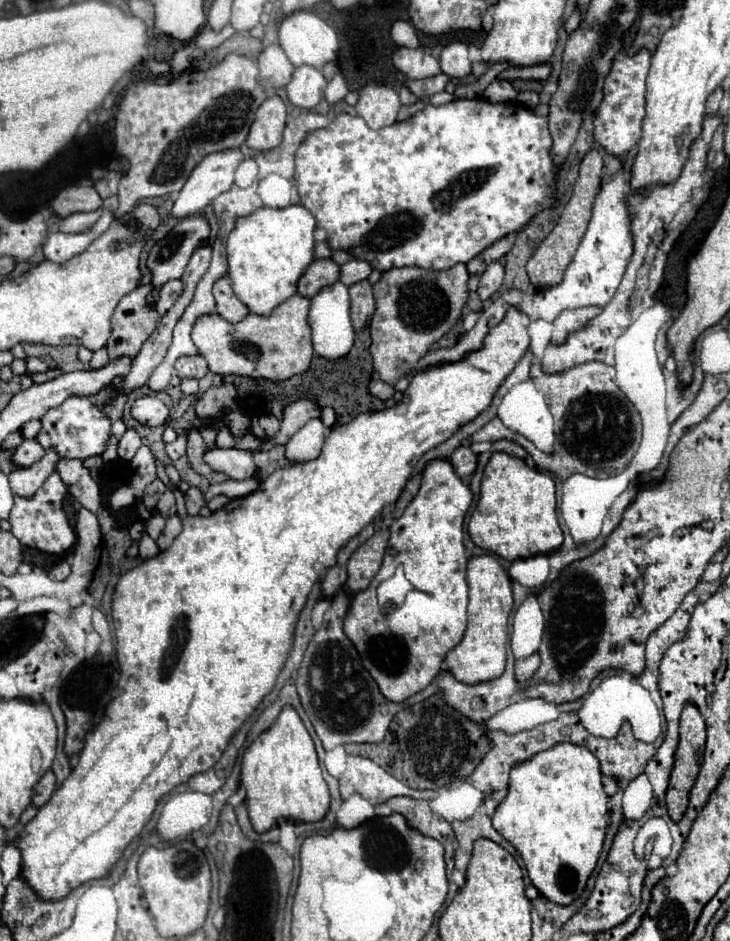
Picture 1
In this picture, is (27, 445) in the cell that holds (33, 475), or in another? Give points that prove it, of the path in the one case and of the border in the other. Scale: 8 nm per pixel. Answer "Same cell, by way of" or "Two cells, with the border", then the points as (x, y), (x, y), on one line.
Two cells, with the border (16, 466), (22, 468), (28, 468), (28, 466), (33, 466), (34, 464), (36, 464), (36, 462), (39, 462), (44, 457), (45, 451)

